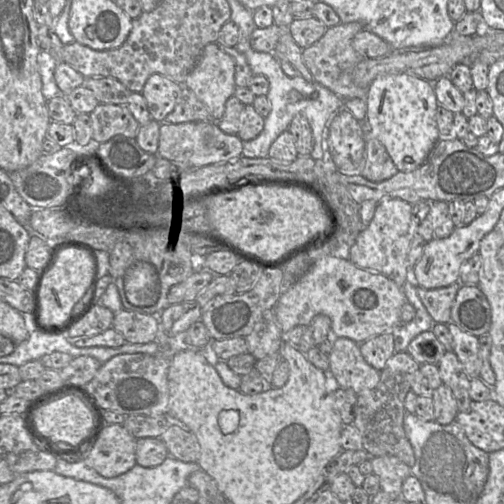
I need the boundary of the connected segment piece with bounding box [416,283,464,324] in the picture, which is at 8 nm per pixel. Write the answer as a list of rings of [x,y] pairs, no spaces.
[[[456,283],[437,289],[416,287],[419,299],[435,323],[448,324],[450,322],[451,307],[461,285],[464,284]]]

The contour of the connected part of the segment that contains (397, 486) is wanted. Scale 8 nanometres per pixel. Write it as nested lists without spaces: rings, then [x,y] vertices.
[[[390,455],[374,456],[370,461],[372,473],[379,478],[381,491],[389,494],[393,501],[398,500],[403,482],[411,475],[411,467]]]

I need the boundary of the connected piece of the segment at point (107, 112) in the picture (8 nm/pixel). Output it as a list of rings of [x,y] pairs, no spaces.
[[[100,103],[89,113],[93,135],[92,139],[103,143],[115,136],[135,138],[140,124],[126,105]]]

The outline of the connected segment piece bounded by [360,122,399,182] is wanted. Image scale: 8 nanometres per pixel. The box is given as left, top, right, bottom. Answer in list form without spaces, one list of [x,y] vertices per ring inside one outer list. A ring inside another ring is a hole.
[[[362,122],[365,139],[365,164],[361,176],[372,182],[381,182],[399,171],[384,145],[375,137],[371,127]]]

